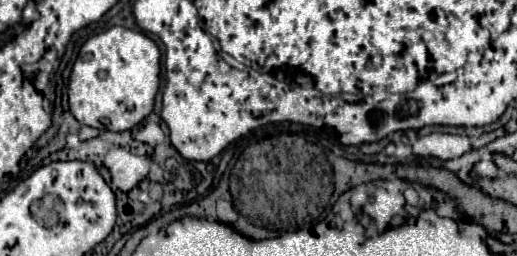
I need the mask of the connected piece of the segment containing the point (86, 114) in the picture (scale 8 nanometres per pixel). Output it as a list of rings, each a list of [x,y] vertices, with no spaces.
[[[110,27],[80,47],[68,81],[68,105],[78,123],[100,131],[126,131],[140,123],[154,105],[160,85],[160,49],[136,29]]]

